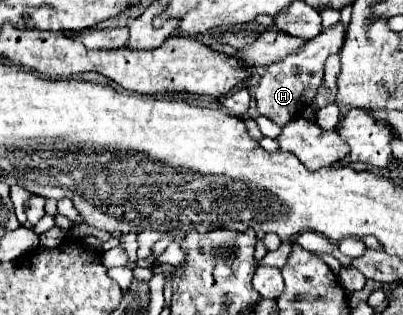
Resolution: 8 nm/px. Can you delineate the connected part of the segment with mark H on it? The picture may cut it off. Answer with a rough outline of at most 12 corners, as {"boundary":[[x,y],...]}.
{"boundary":[[346,27],[324,29],[272,63],[256,87],[258,113],[284,127],[324,81]]}

